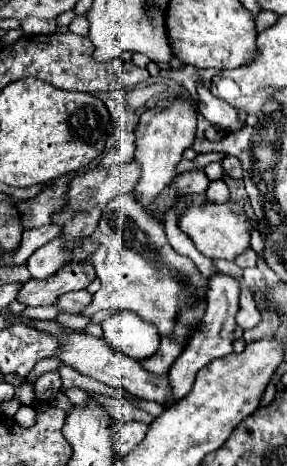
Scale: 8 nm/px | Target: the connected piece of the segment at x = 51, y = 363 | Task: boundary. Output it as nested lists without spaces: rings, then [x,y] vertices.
[[[53,356],[53,358],[45,358],[45,360],[39,360],[37,364],[35,364],[35,368],[31,370],[31,374],[27,376],[27,382],[33,386],[35,384],[35,378],[37,376],[41,376],[41,374],[45,374],[45,372],[51,372],[51,370],[57,370],[57,366],[59,366],[61,362]]]

